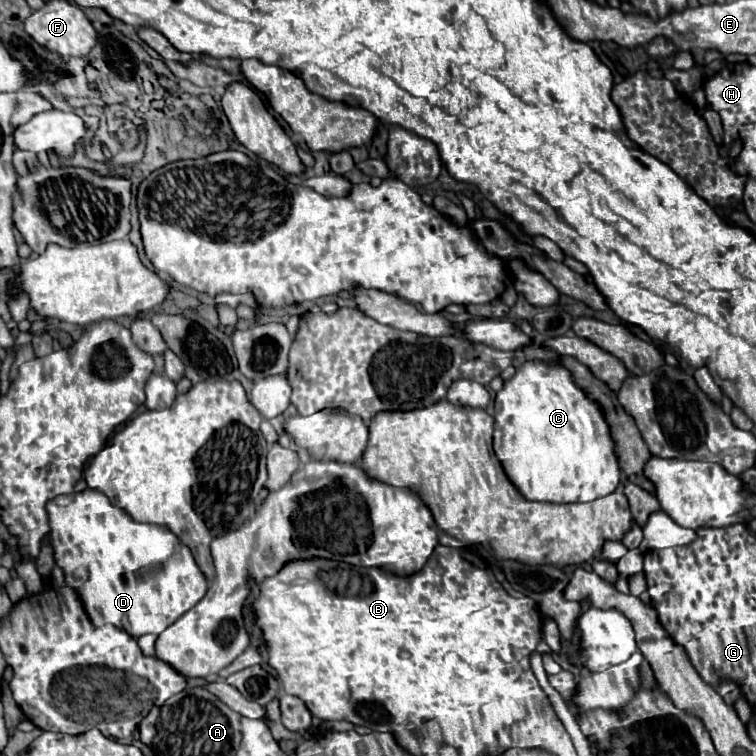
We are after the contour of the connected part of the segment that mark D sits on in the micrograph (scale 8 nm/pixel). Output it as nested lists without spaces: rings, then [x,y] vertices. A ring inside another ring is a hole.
[[[83,490],[79,494],[71,492],[71,494],[65,494],[65,496],[57,496],[53,498],[49,504],[47,504],[47,512],[49,512],[49,524],[51,524],[51,532],[49,532],[49,540],[53,544],[53,550],[55,550],[55,562],[59,568],[63,568],[65,572],[65,582],[67,586],[75,588],[85,604],[85,610],[89,614],[89,618],[93,620],[95,626],[103,626],[103,624],[113,624],[117,628],[123,628],[125,632],[129,632],[131,636],[139,638],[143,634],[161,634],[167,626],[171,626],[179,616],[183,616],[187,610],[191,610],[207,592],[207,580],[203,576],[203,572],[199,570],[199,566],[195,564],[193,560],[193,554],[191,550],[171,532],[167,530],[165,526],[159,526],[159,524],[143,524],[143,522],[135,522],[123,508],[119,506],[113,506],[109,502],[109,498],[103,494],[103,492],[97,492],[97,490]]]

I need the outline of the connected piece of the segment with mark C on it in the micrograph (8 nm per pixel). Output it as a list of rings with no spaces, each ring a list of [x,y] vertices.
[[[529,360],[517,368],[511,380],[505,382],[503,390],[499,390],[495,396],[493,448],[505,468],[505,474],[527,500],[591,502],[615,492],[615,488],[621,484],[615,442],[611,442],[603,408],[597,400],[587,396],[571,372],[561,364]]]

